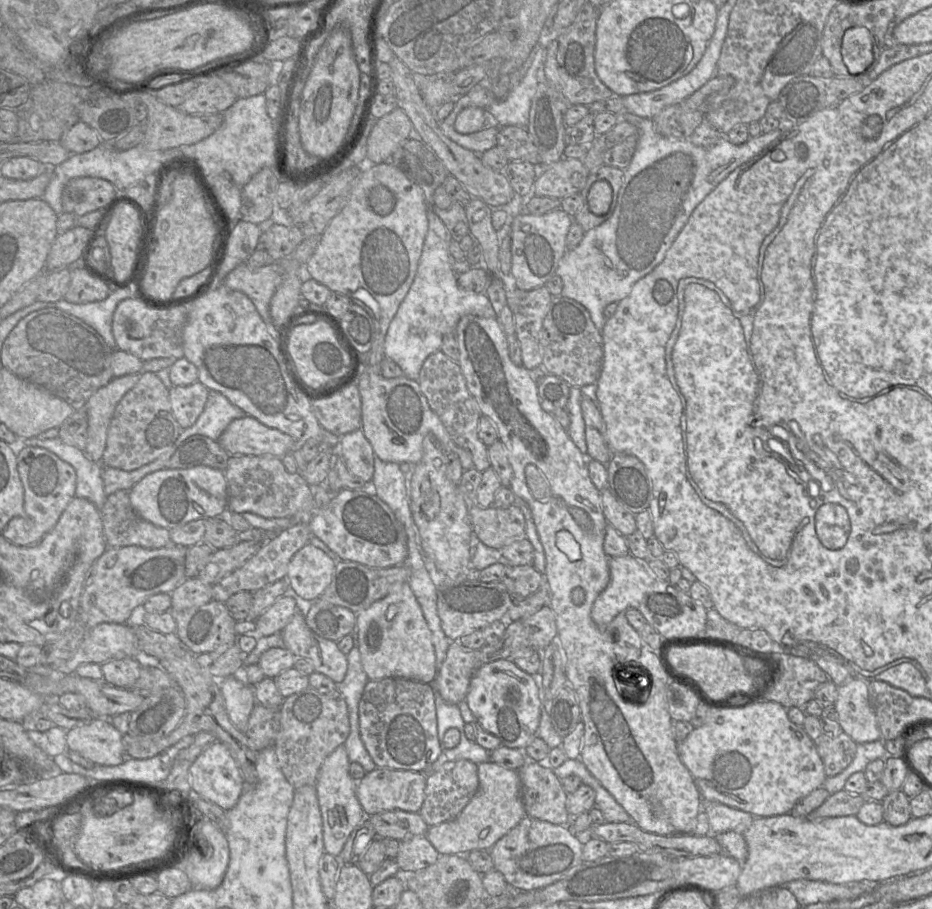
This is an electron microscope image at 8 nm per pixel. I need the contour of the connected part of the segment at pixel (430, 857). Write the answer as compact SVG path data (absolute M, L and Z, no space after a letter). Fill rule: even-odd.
M416 835L399 841L395 861L401 873L413 873L434 864L439 856L425 835Z

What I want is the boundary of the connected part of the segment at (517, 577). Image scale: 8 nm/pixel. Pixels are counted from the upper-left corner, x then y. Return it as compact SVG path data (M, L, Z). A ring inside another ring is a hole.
M506 565L501 581L507 587L514 601L522 601L541 587L545 577L532 565Z

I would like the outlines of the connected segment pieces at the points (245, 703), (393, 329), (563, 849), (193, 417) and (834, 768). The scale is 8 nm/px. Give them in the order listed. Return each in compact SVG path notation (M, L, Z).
M234 676L219 680L219 686L229 719L238 730L245 732L256 701L253 688Z
M428 206L427 209L427 218L428 231L424 240L415 278L408 293L399 305L395 316L390 322L384 340L385 357L394 361L402 369L404 376L416 381L418 381L420 370L426 358L441 349L444 336L455 333L457 324L463 316L474 315L479 317L495 317L494 309L485 293L466 291L459 287L457 274L452 268L454 260L450 255L448 248L449 241L453 238L430 206Z
M526 815L514 828L500 838L489 850L494 869L503 874L511 890L534 890L548 886L567 875L583 863L583 839L575 835L569 826L553 824Z
M199 381L169 389L172 413L182 429L191 427L196 422L205 407L209 391Z
M843 731L836 737L822 734L813 741L827 777L836 776L846 769L857 751L857 743Z

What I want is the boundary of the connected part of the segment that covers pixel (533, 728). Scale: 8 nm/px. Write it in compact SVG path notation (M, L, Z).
M499 659L481 665L470 681L465 702L476 721L485 731L496 736L503 746L524 750L536 738L542 709L540 685L537 677L521 670L511 660Z

